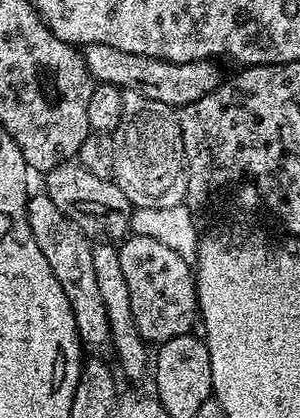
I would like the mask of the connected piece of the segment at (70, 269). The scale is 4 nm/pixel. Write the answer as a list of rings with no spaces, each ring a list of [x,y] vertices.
[[[44,192],[31,193],[26,211],[30,235],[36,240],[40,252],[44,252],[44,260],[48,260],[48,268],[52,268],[56,280],[60,280],[64,296],[68,296],[68,304],[76,320],[78,339],[87,351],[102,352],[98,350],[110,346],[110,329],[108,312],[104,312],[104,300],[100,300],[100,288],[96,288],[96,271],[92,268],[94,246],[91,239],[68,216],[64,216]]]

